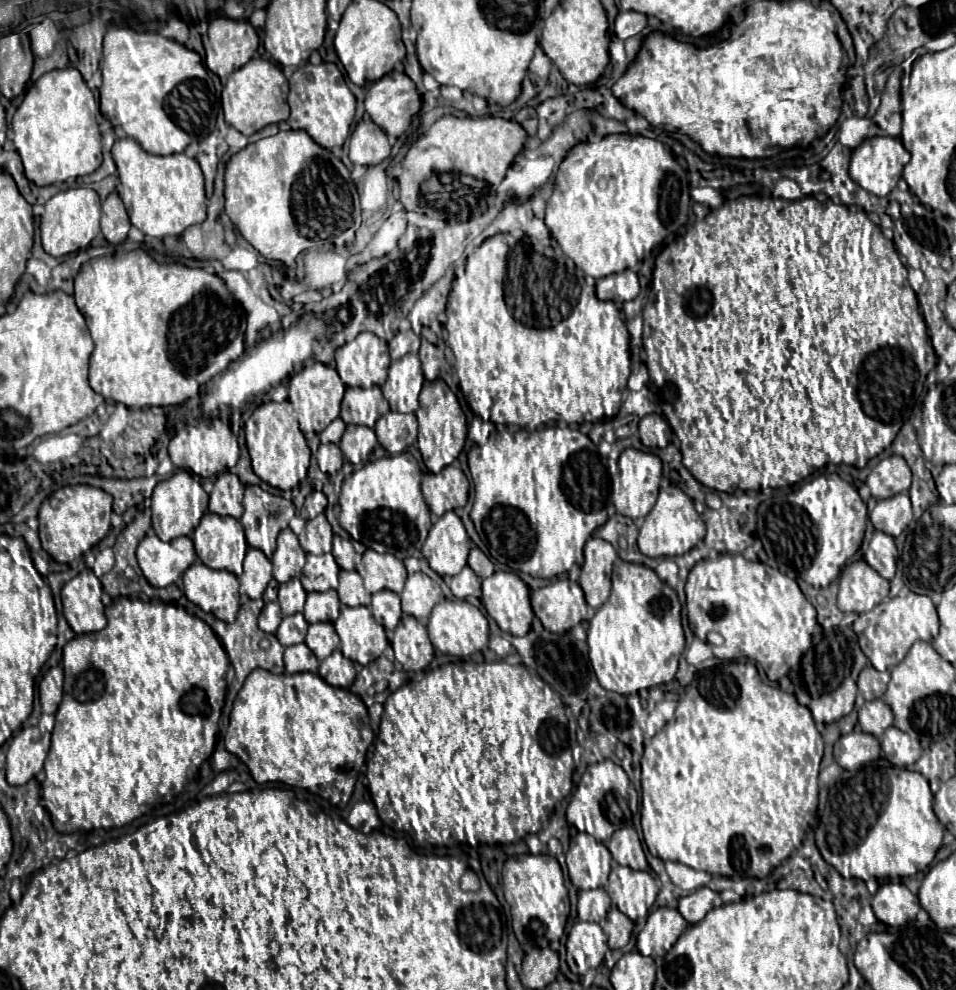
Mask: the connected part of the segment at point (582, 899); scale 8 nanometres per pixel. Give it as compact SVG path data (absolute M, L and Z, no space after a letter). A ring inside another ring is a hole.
M603 888L579 892L579 902L577 902L579 920L601 922L607 916L609 906L611 906L611 898Z

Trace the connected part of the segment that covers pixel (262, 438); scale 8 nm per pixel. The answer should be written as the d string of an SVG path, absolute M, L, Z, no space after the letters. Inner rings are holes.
M289 400L261 404L245 424L245 438L247 438L249 456L253 460L253 470L263 482L279 490L291 490L301 482L303 472L307 472L309 466L311 450L305 442L303 432L299 430Z

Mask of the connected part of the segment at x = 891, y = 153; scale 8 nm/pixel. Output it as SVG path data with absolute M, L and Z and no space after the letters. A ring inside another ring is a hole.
M873 136L865 138L861 146L857 146L851 154L851 166L849 166L849 176L869 194L875 196L887 196L897 182L901 180L901 172L905 164L909 162L909 152L901 144L899 138L889 138L889 136Z

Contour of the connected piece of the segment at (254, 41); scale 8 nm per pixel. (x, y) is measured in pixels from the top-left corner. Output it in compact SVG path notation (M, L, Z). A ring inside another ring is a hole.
M217 18L209 24L211 50L207 68L219 78L227 78L239 66L247 64L259 46L257 30L247 20Z

